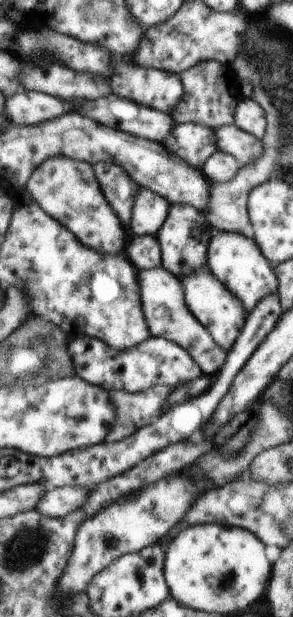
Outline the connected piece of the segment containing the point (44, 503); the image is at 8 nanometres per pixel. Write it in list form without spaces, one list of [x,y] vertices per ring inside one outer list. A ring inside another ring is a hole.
[[[64,486],[46,491],[38,500],[36,512],[46,518],[63,518],[78,508],[87,506],[90,489],[87,486]]]

